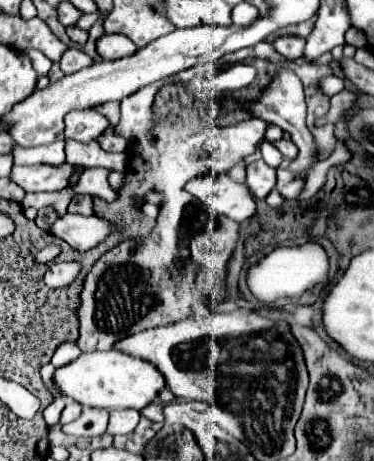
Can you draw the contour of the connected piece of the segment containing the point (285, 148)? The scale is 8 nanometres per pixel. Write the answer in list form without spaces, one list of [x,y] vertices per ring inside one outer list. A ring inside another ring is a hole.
[[[279,140],[279,142],[275,142],[275,146],[277,146],[277,150],[279,150],[285,158],[289,158],[289,160],[293,160],[293,158],[297,156],[297,146],[295,146],[291,140]]]

